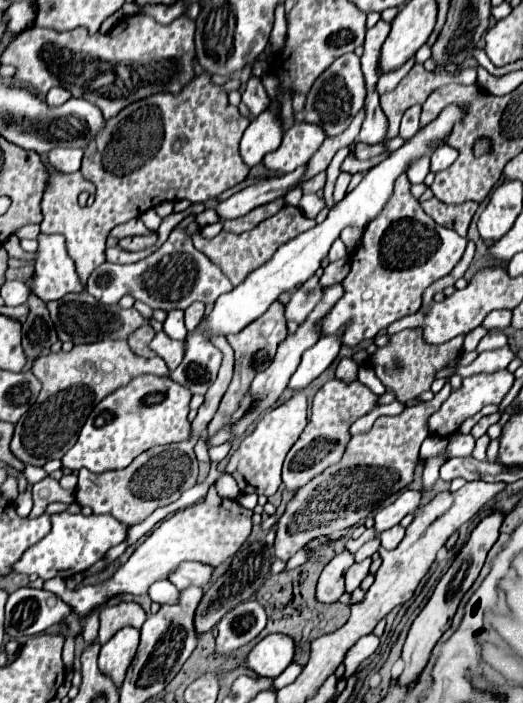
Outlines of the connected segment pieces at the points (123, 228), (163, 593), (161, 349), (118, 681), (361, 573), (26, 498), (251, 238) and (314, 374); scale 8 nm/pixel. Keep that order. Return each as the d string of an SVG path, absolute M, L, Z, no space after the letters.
M132 218L130 222L124 222L124 224L118 224L114 226L114 230L110 230L110 236L112 238L126 238L126 236L136 236L136 234L152 234L152 230L148 230L144 226L144 222L140 218Z
M162 580L162 582L154 582L148 590L152 602L158 602L158 604L170 604L170 602L178 602L178 594L180 590L168 582L168 580Z
M158 332L150 344L150 348L168 364L170 370L174 370L186 352L186 342L184 340L172 340L164 332Z
M122 628L100 650L98 668L102 670L102 674L112 678L116 686L122 686L124 682L126 670L130 668L130 662L134 660L138 648L138 638L140 638L140 630Z
M366 558L366 560L356 562L348 568L348 572L346 572L346 592L354 592L360 586L360 582L368 576L370 564L372 564L372 558Z
M22 492L22 494L16 498L14 506L16 506L16 512L18 512L20 516L28 516L30 510L32 510L32 494L30 494L30 492Z
M284 206L278 214L262 220L258 226L254 226L254 230L242 232L242 234L232 234L232 232L220 232L216 238L212 240L204 240L198 232L194 234L194 246L204 252L226 276L228 280L236 286L238 282L242 282L246 278L248 272L252 272L254 268L262 266L266 260L272 258L272 254L278 250L280 244L288 242L290 238L294 238L296 234L308 230L310 226L314 226L316 222L312 218L306 218L300 208L296 206Z
M338 334L322 336L312 348L308 348L304 352L302 362L300 362L298 370L292 374L288 388L292 392L304 390L314 378L318 378L334 362L334 358L338 356L340 346L342 346L342 342L340 342Z

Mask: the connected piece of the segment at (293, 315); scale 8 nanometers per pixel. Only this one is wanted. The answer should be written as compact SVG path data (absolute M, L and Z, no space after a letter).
M312 276L306 284L302 284L290 294L288 304L284 306L286 320L288 322L292 320L296 324L306 322L306 316L310 316L314 306L322 300L322 294L324 294L324 286L320 286L320 278Z

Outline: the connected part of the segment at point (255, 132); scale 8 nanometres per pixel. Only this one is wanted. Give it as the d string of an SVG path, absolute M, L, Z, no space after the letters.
M264 110L258 118L250 122L242 140L240 140L240 156L252 168L262 162L264 154L278 148L282 140L280 116L276 118L272 112Z

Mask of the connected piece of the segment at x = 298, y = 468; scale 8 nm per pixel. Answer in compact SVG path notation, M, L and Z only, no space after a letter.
M334 378L334 380L326 382L314 396L308 426L304 428L304 432L300 434L300 438L296 440L296 444L290 448L290 452L286 456L284 470L282 470L282 482L284 482L286 490L298 492L302 486L306 486L306 482L310 482L312 478L322 474L322 470L326 470L334 462L340 462L342 454L352 438L350 426L364 414L378 408L378 398L380 396L374 394L368 386L364 386L360 380L344 382L340 378Z

